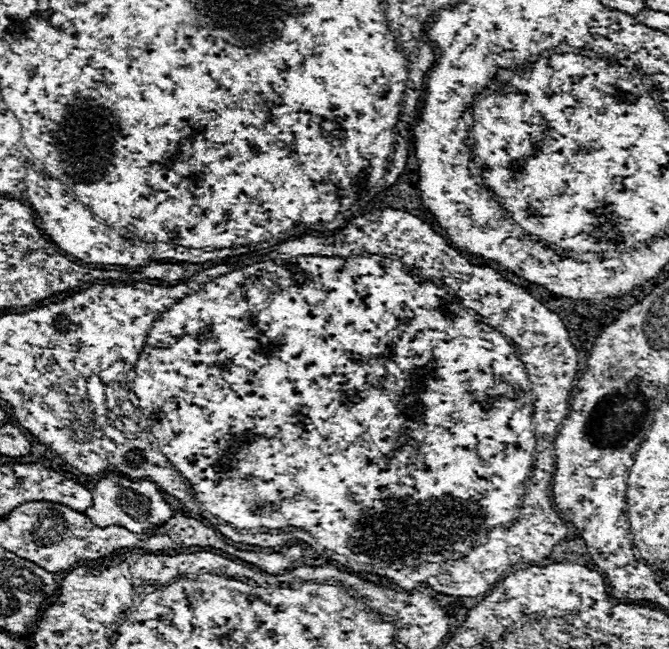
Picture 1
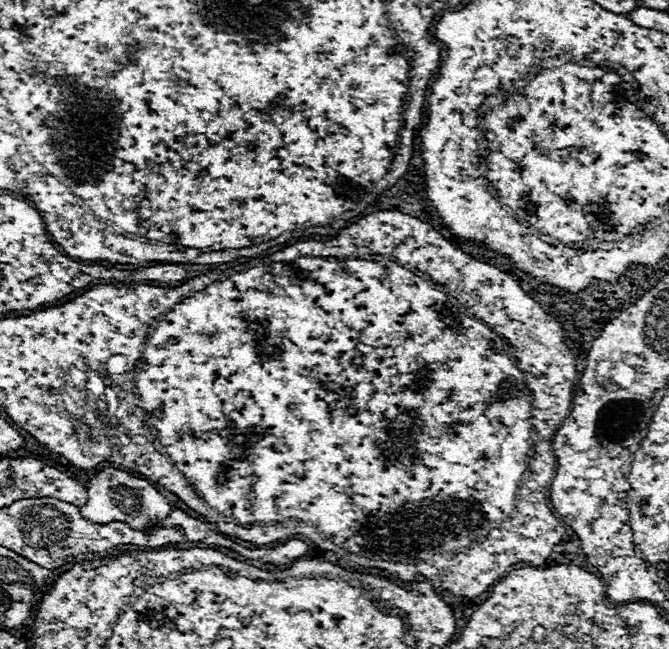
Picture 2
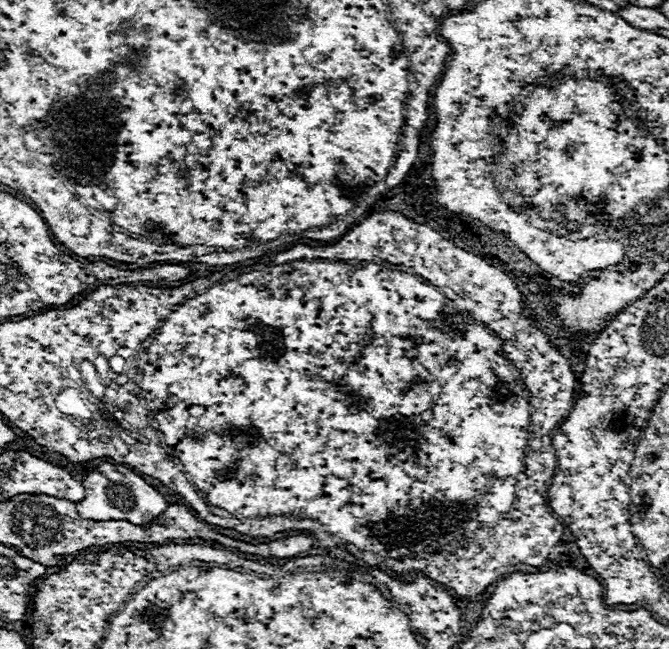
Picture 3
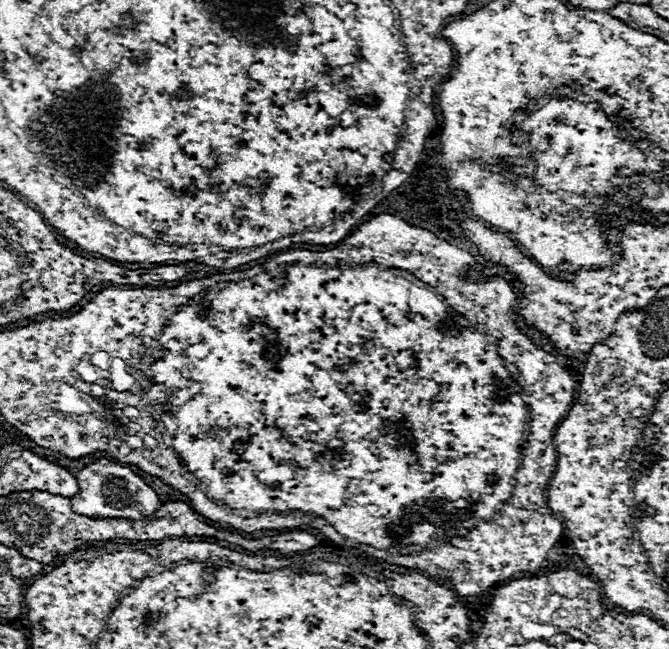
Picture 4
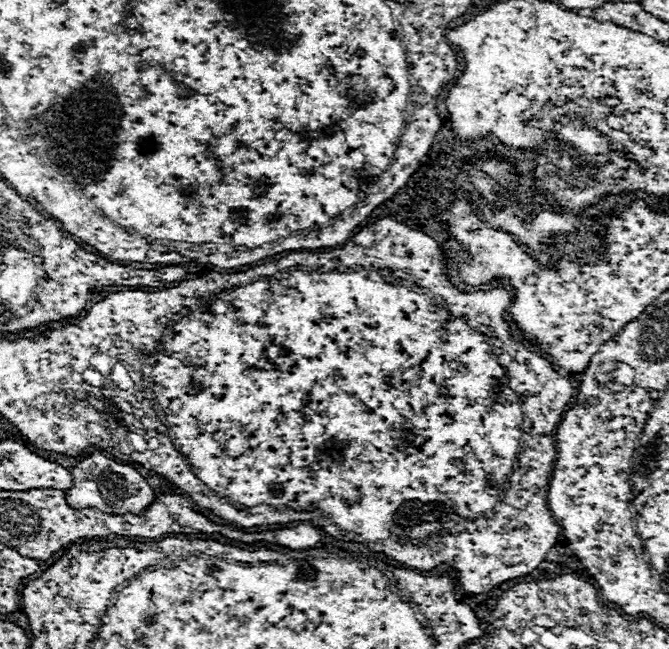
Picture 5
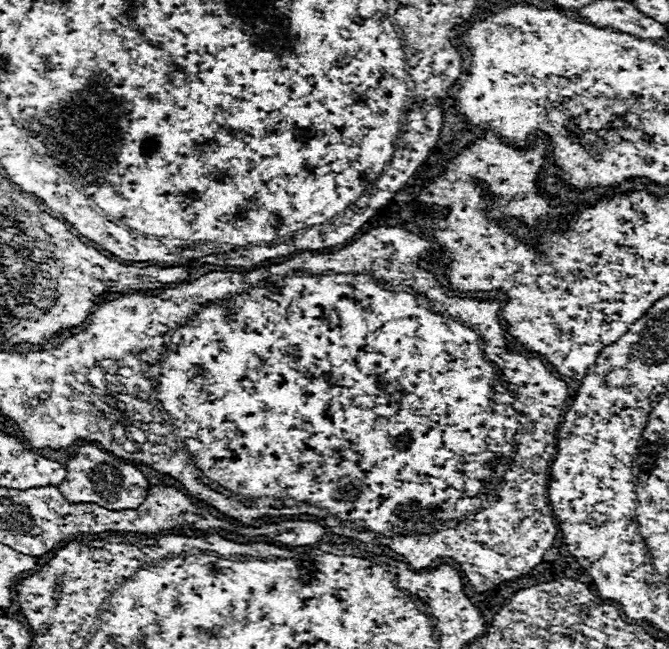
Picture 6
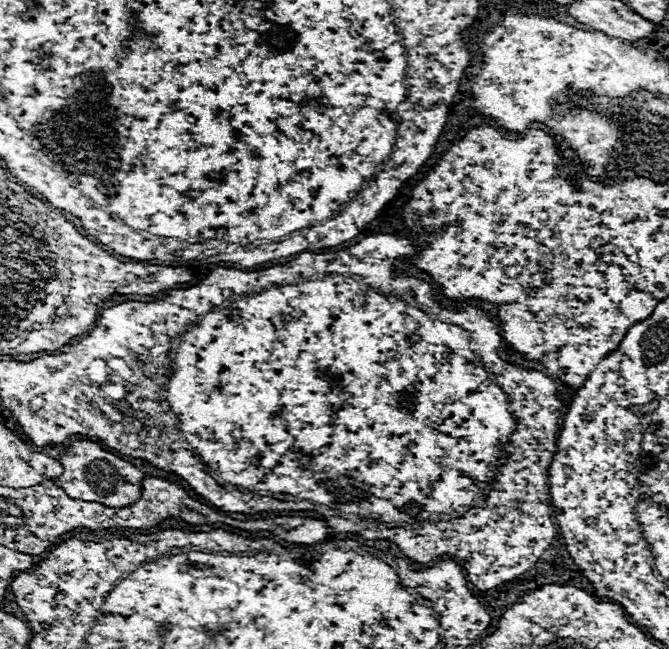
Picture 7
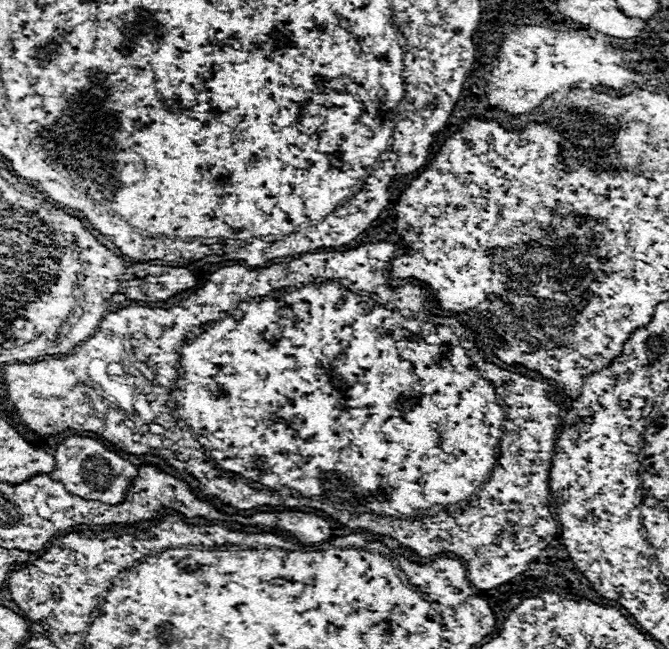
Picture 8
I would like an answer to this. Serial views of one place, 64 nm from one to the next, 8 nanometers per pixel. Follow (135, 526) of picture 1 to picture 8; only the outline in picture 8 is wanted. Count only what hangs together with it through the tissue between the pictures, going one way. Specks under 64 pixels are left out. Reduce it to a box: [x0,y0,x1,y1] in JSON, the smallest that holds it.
[50,436,138,504]

